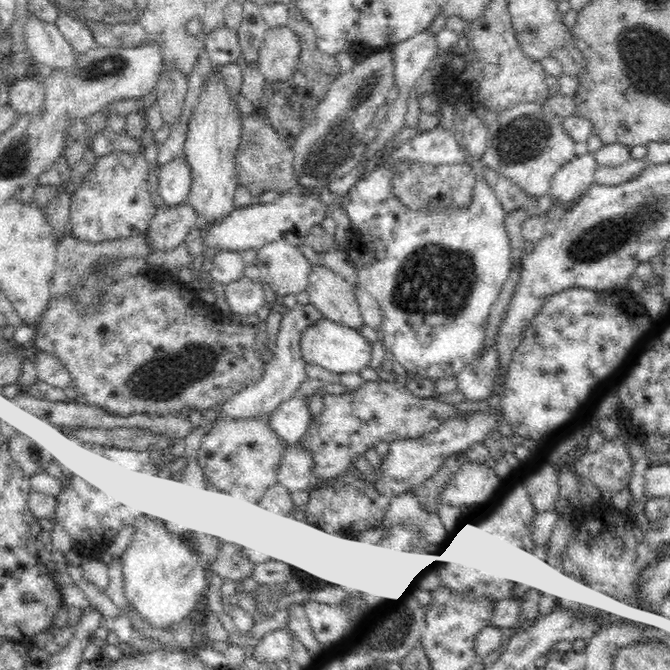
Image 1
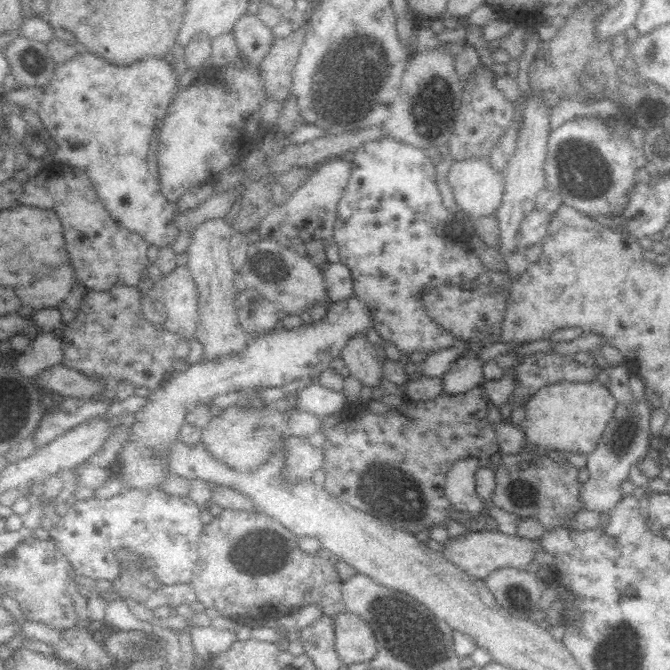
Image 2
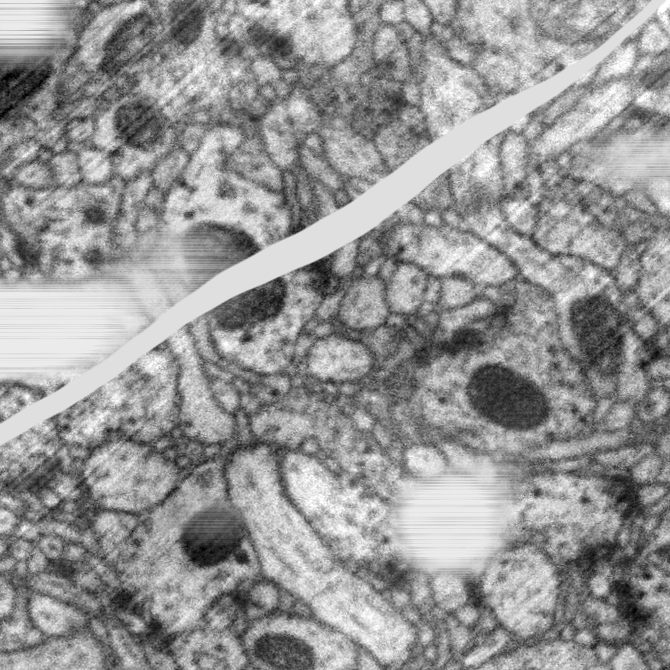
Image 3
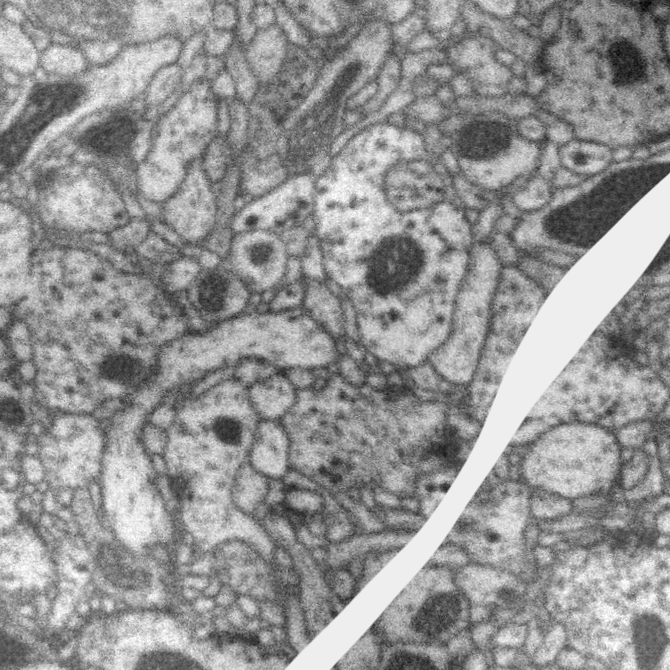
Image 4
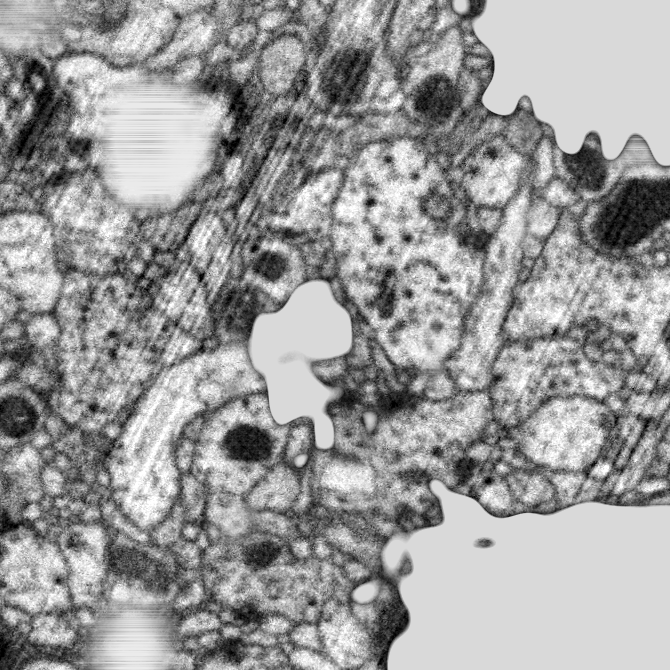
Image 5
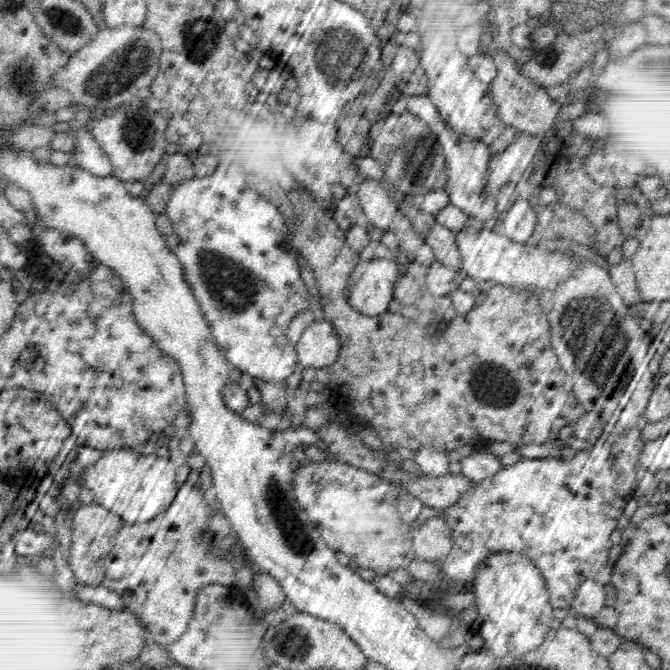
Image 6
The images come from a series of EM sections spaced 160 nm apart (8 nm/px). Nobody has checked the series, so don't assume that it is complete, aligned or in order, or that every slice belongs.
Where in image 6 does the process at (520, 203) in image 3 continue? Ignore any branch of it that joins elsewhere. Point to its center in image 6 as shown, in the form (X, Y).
(518, 223)

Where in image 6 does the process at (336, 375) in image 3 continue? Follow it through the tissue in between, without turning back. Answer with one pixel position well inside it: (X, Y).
(317, 348)

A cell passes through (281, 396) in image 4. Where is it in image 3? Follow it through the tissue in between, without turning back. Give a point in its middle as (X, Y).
(425, 461)

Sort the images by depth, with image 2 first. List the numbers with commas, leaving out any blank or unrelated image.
2, 5, 4, 1, 3, 6

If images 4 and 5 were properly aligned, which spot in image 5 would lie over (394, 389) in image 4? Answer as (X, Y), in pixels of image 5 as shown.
(406, 399)

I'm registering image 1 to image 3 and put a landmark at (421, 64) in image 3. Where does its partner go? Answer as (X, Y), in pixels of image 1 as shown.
(244, 65)

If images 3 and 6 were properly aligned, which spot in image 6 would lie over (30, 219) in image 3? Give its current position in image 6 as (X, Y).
(39, 232)

